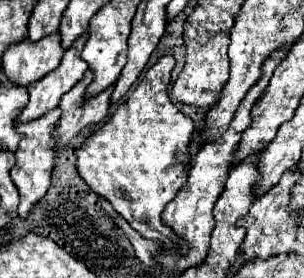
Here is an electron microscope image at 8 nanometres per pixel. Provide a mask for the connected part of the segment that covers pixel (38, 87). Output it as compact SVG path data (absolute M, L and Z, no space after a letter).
M83 35L83 39L77 39L71 45L71 51L65 51L59 67L51 71L51 75L45 75L41 81L31 83L29 103L19 113L17 117L19 123L33 121L45 115L47 111L55 109L59 105L59 99L83 77L83 73L87 71L87 63L81 59L85 41L87 41L87 35Z

